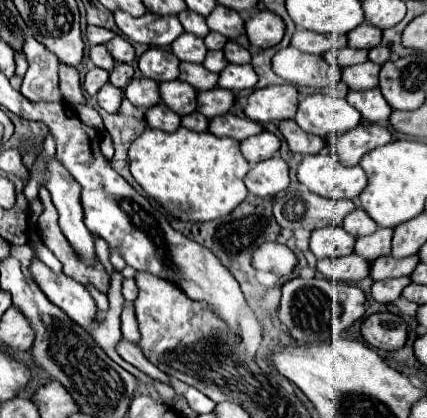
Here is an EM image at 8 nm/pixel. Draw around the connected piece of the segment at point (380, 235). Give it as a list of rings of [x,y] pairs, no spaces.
[[[378,229],[368,237],[356,239],[354,253],[372,263],[382,255],[390,255],[390,241],[392,241],[392,229]]]

